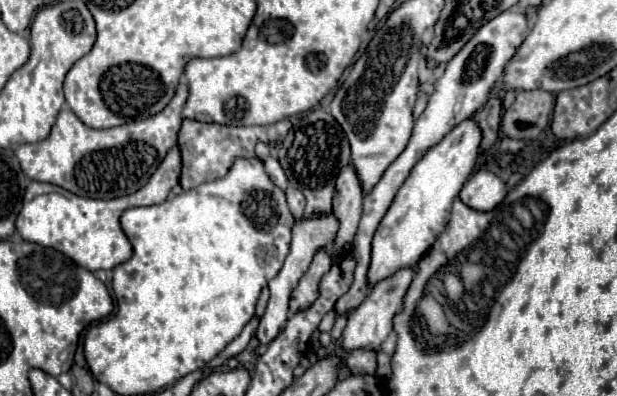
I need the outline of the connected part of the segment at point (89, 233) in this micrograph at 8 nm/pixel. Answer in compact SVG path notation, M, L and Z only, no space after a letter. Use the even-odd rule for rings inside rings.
M173 147L169 155L163 159L161 167L151 175L149 183L141 187L133 195L117 197L117 199L87 199L77 197L57 185L33 181L23 197L23 207L17 217L17 233L31 243L39 243L45 247L53 247L65 255L69 255L77 265L87 271L97 269L113 269L115 265L127 261L133 253L133 247L123 231L119 231L119 217L129 207L141 205L157 205L163 203L169 191L179 183L181 175L181 153L179 147Z

